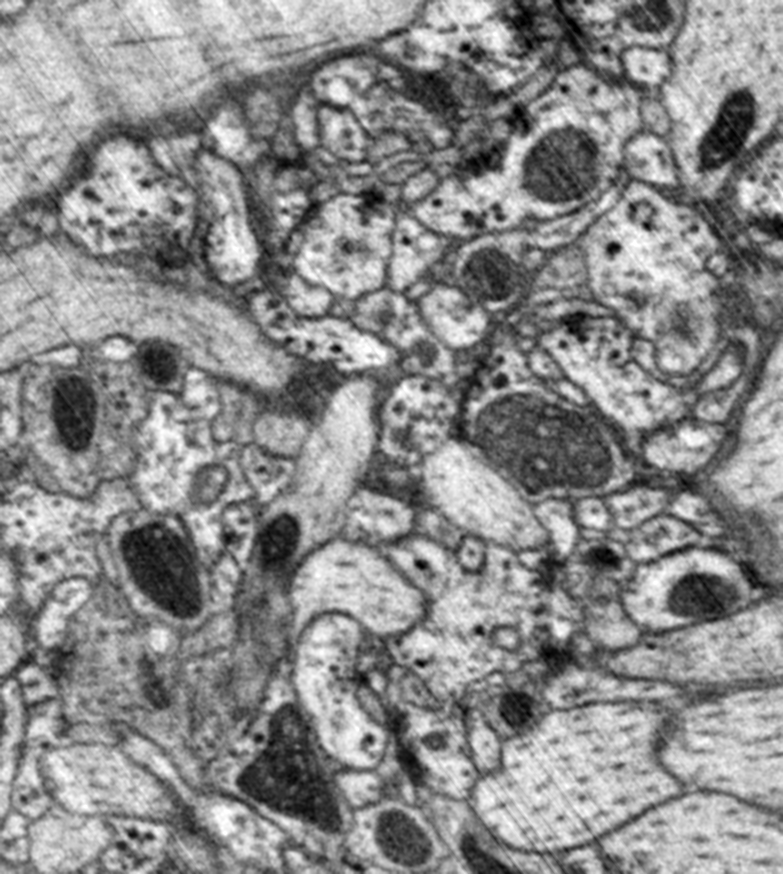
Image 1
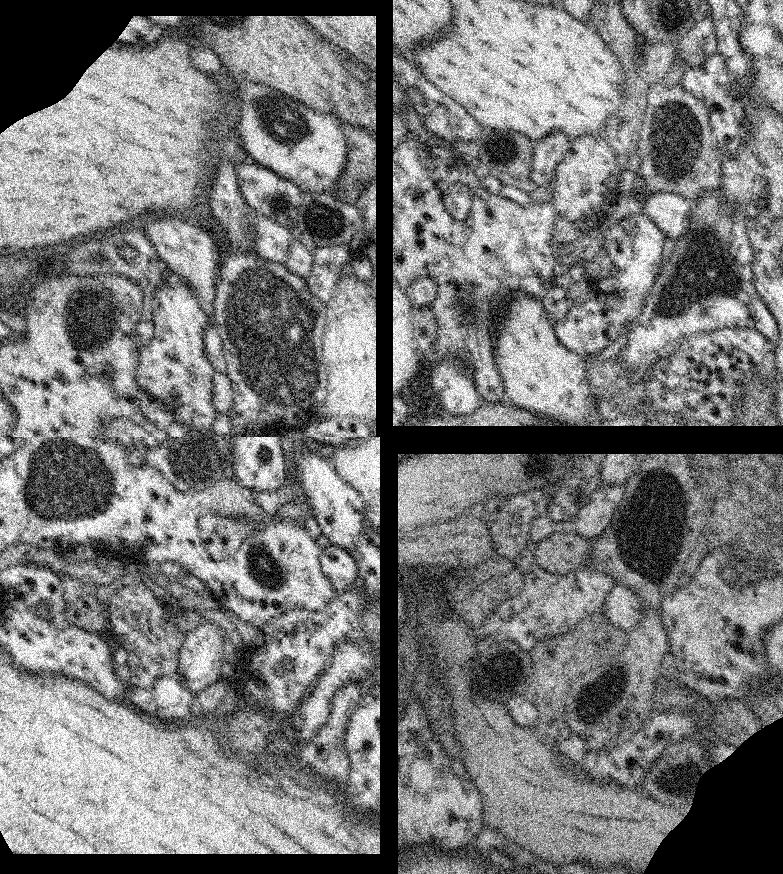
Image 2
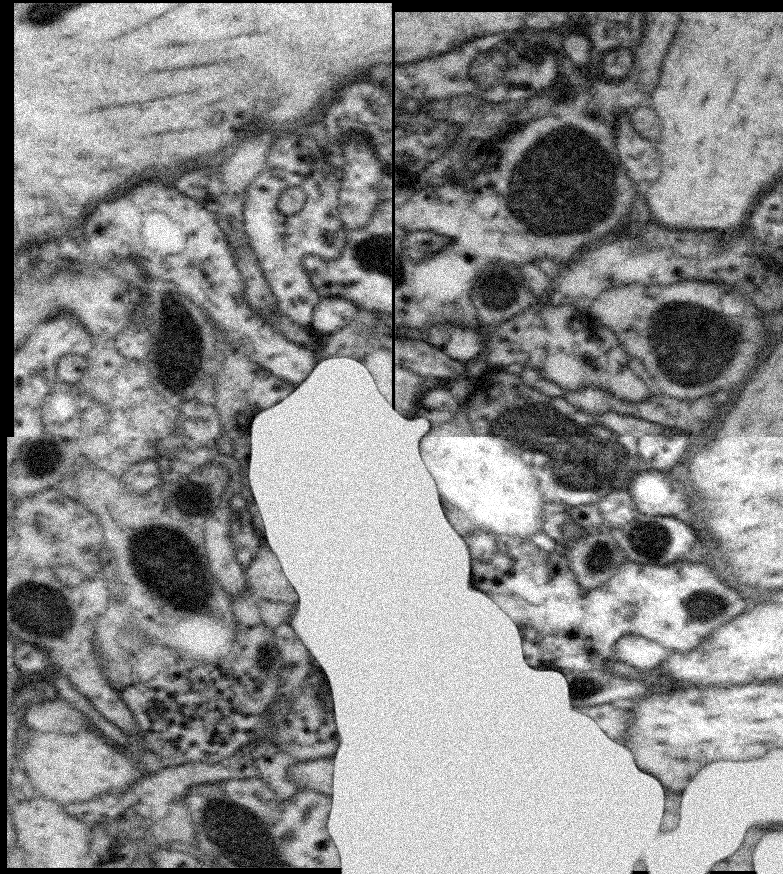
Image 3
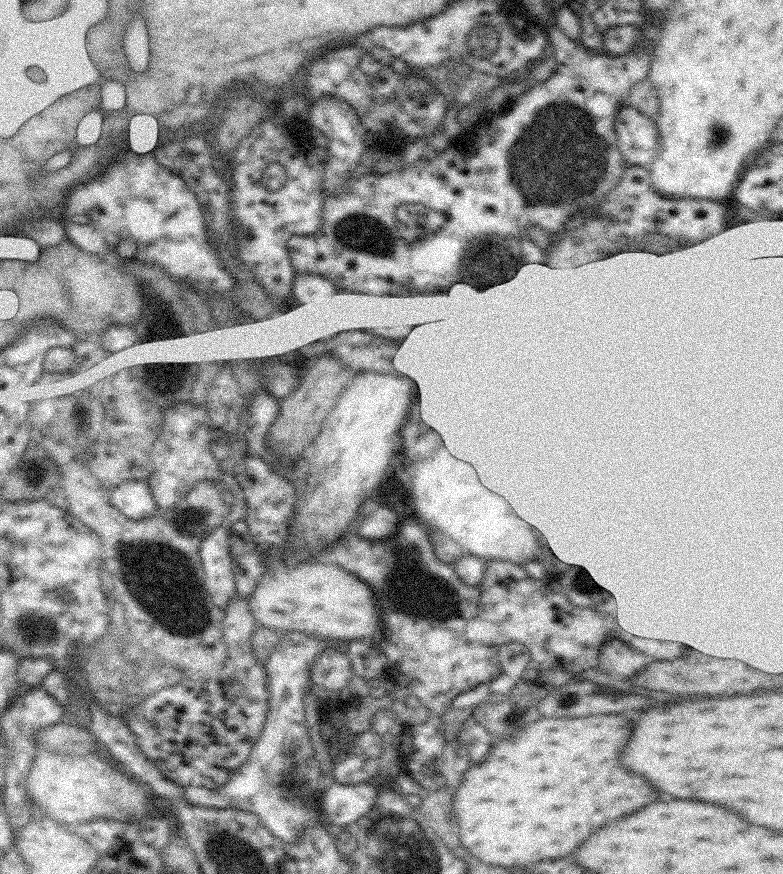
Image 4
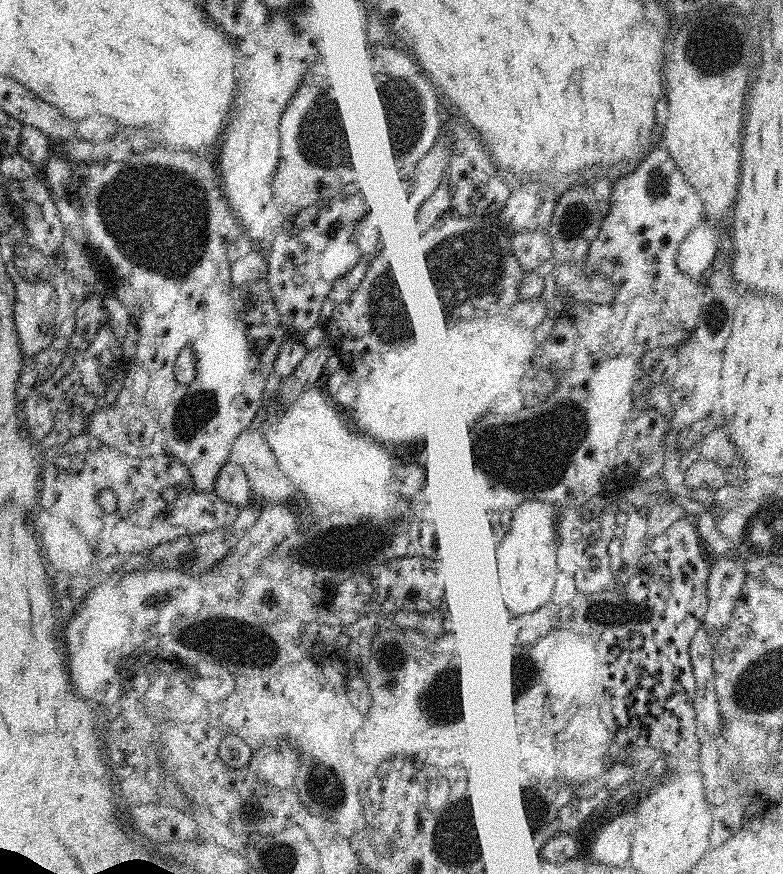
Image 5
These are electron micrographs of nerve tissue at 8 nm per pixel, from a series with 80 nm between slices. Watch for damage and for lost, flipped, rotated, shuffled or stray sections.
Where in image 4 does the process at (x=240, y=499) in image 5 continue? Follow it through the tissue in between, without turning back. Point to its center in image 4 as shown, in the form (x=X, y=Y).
(x=312, y=291)

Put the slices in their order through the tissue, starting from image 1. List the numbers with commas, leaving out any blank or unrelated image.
1, 2, 4, 3, 5

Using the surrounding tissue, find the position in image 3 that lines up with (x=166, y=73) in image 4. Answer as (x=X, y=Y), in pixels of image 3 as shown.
(x=184, y=96)

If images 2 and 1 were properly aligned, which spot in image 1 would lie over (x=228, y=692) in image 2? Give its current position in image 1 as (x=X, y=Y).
(x=299, y=136)

